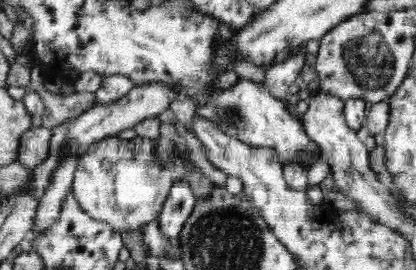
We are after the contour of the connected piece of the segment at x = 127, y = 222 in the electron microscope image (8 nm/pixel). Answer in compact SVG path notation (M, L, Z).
M119 136L104 138L94 142L79 158L74 175L74 196L78 198L84 212L94 219L102 220L117 232L144 230L152 221L157 221L168 195L179 182L188 182L186 177L186 157L176 149L176 143L161 137L122 139Z

